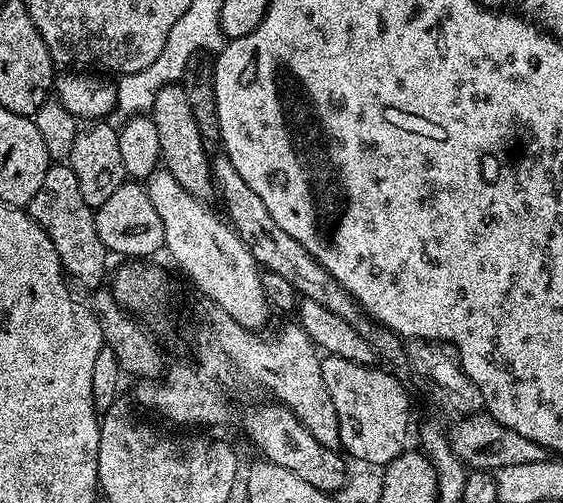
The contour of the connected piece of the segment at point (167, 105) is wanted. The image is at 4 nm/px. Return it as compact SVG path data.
M182 84L166 85L157 91L157 99L153 99L153 107L149 114L153 119L153 127L157 127L157 139L161 139L162 164L195 197L210 198L217 186L211 175L212 158L207 157L205 139L197 127L197 119L193 119L191 104Z

